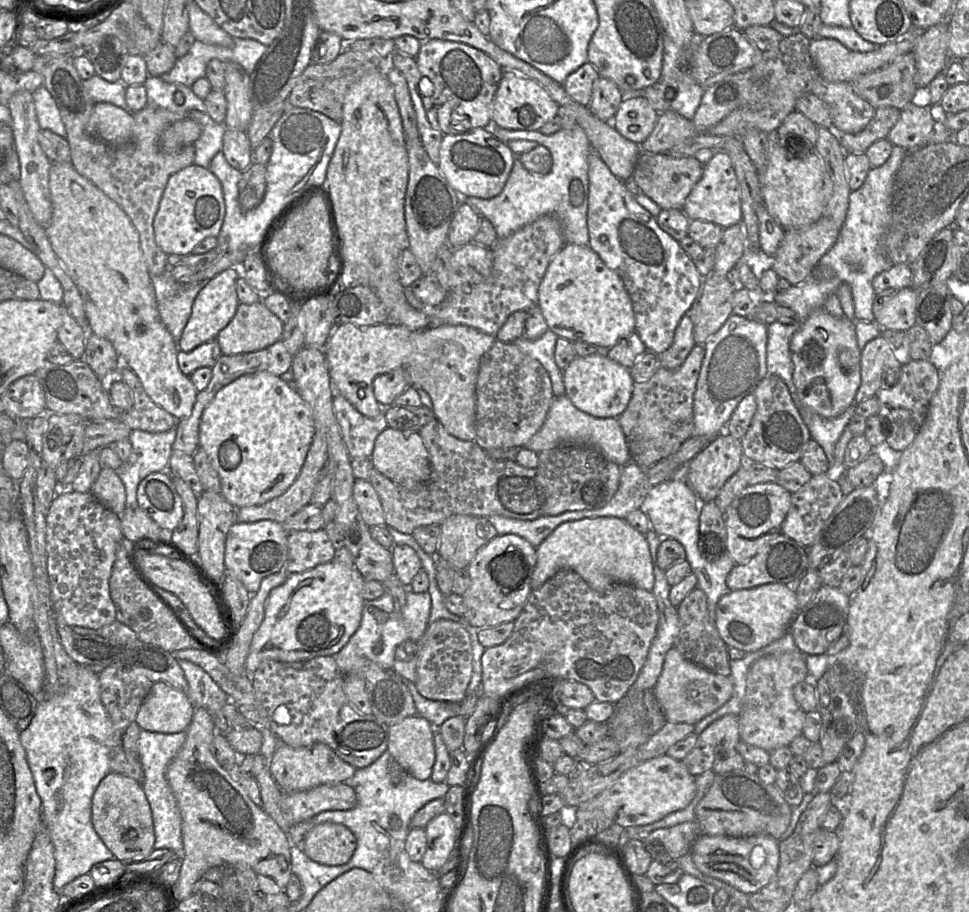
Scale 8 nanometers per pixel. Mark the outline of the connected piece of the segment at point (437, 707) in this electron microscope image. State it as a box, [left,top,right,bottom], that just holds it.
[406,680,459,727]

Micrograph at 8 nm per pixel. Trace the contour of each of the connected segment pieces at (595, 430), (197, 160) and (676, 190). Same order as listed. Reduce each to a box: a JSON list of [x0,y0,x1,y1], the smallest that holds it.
[[524,396,631,466],[187,110,226,168],[632,152,703,210]]

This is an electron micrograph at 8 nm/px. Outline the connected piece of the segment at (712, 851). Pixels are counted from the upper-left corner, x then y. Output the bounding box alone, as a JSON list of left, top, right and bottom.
[690,834,779,895]

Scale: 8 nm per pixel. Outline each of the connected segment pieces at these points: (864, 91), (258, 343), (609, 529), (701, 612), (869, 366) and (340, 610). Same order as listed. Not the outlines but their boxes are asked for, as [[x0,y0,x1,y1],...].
[[851,52,918,110],[216,299,284,355],[531,516,654,593],[674,587,730,676],[854,336,902,402],[245,561,365,677]]

